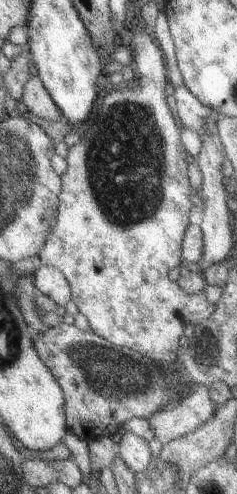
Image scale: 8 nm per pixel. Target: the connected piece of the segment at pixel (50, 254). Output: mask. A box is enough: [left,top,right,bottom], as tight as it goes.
[38,23,216,367]

